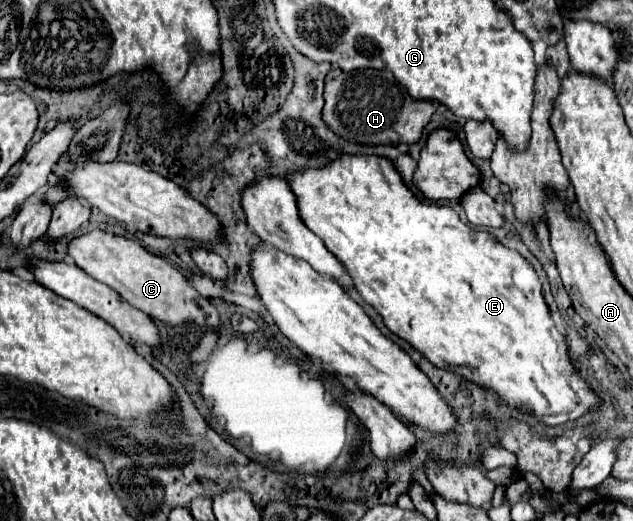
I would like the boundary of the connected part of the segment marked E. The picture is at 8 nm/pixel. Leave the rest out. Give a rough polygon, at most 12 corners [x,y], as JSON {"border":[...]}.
{"border":[[388,157],[244,187],[248,231],[546,425],[602,401],[518,251]]}

